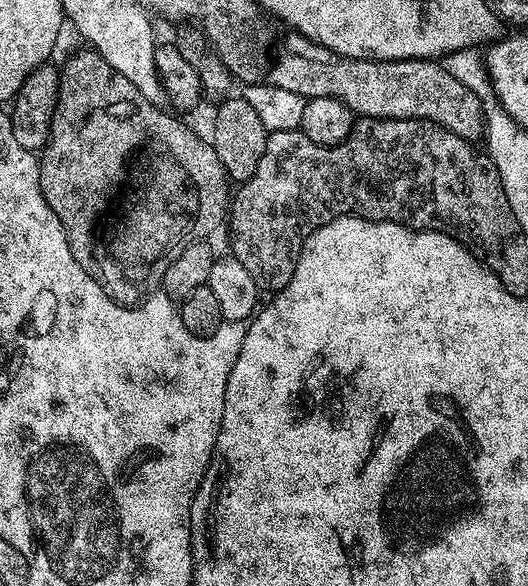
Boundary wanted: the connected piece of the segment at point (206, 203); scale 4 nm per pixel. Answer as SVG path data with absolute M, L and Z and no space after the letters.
M92 47L81 48L85 49L71 54L66 59L65 66L62 64L59 69L61 78L59 79L57 102L51 115L51 127L45 140L45 146L39 151L37 159L38 185L47 207L59 219L61 230L65 232L65 238L71 247L71 255L75 255L79 267L83 267L83 271L87 271L87 275L94 277L103 292L113 298L118 305L133 307L144 301L164 282L167 267L171 267L171 263L175 263L175 259L179 259L179 255L183 255L183 251L192 241L202 240L209 235L205 233L211 232L220 223L224 213L226 216L225 185L227 186L227 178L225 169L219 163L212 144L208 140L200 141L187 126L164 113L164 108L143 99L143 95L139 95L139 91L135 91L133 84L129 80L123 79L121 73L115 72L111 63L107 63L107 59L103 59L103 55L96 53Z

